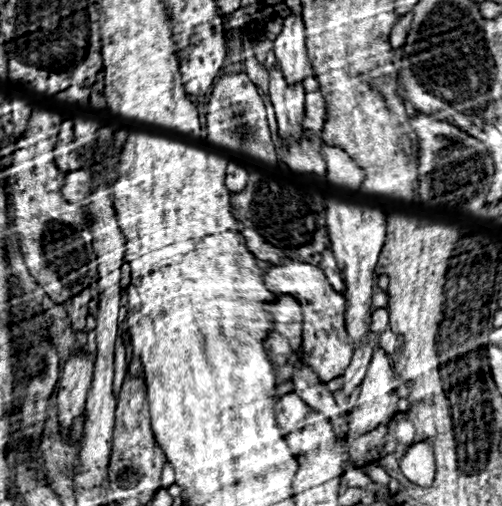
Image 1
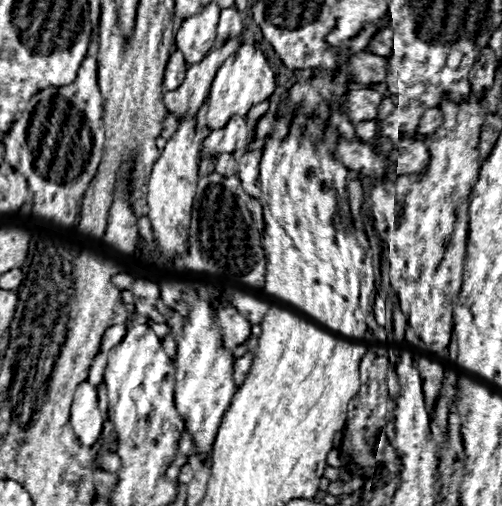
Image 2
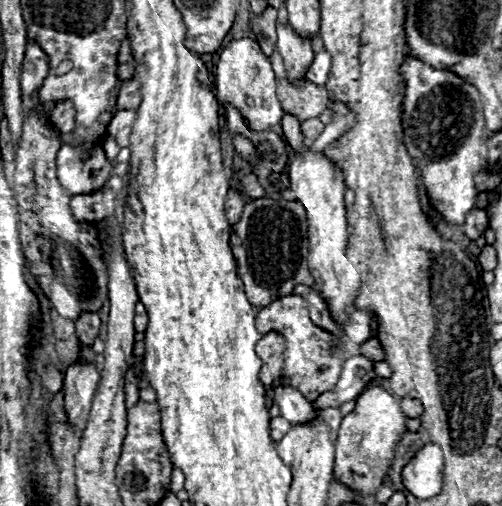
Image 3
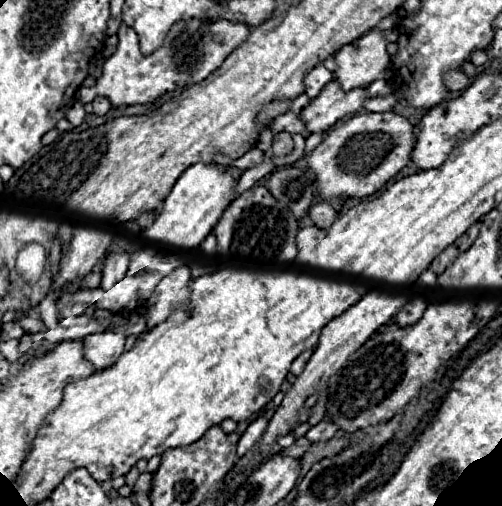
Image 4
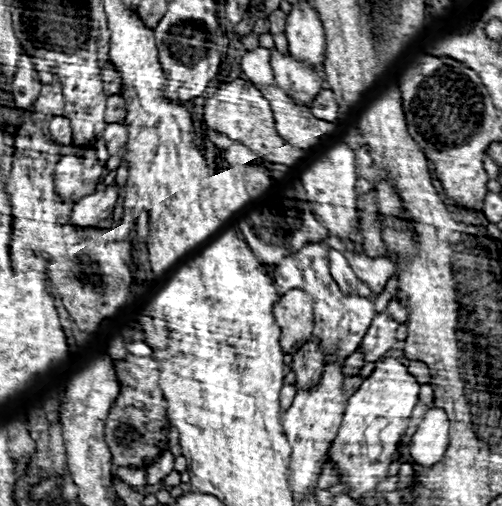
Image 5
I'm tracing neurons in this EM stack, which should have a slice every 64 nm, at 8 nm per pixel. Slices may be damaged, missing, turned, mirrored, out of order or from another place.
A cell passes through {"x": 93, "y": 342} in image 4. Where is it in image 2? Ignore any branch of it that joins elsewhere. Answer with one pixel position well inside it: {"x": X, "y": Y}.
{"x": 241, "y": 367}

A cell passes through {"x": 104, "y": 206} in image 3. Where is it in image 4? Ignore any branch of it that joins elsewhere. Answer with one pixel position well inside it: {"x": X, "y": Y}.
{"x": 410, "y": 314}

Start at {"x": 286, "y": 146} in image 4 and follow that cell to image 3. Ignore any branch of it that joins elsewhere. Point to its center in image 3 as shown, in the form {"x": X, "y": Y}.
{"x": 312, "y": 129}

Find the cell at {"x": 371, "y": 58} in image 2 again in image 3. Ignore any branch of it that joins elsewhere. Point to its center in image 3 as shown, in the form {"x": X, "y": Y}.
{"x": 129, "y": 97}

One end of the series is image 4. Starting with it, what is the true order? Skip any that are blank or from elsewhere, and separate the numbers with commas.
4, 1, 3, 5, 2

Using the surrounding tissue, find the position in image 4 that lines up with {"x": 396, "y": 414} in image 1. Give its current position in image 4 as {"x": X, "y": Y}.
{"x": 50, "y": 253}

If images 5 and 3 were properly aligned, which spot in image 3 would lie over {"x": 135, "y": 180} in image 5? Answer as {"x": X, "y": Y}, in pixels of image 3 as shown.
{"x": 145, "y": 178}

